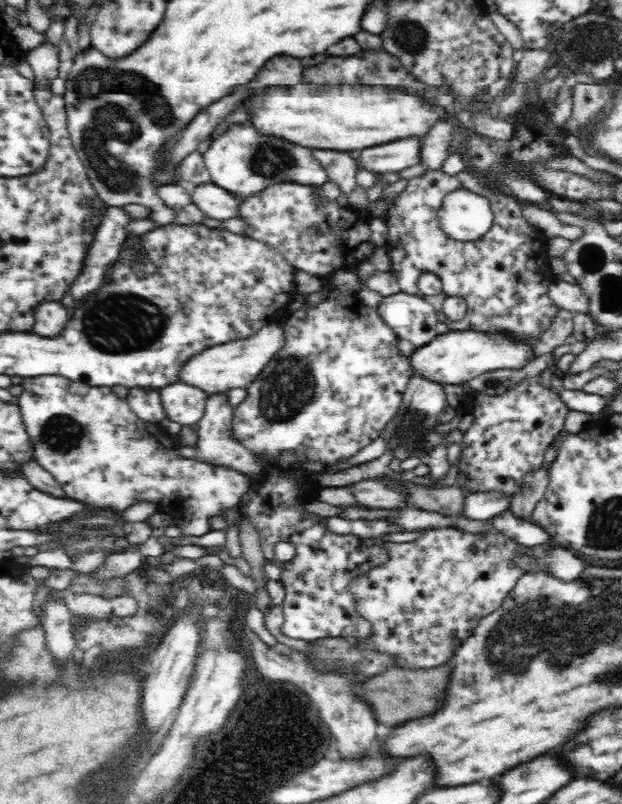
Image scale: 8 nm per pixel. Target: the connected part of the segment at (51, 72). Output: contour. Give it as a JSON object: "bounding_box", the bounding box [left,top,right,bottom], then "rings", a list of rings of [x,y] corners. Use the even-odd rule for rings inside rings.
{"bounding_box":[25,43,60,89],"rings":[[[50,43],[25,52],[27,62],[34,73],[37,88],[50,89],[50,81],[58,78],[60,67],[59,49]]]}

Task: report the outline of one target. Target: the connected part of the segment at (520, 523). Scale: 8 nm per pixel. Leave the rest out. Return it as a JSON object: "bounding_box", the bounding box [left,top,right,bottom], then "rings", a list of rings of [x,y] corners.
{"bounding_box":[491,511,552,547],"rings":[[[504,511],[491,519],[493,527],[504,534],[504,536],[513,539],[518,545],[526,547],[536,547],[544,545],[552,540],[541,526],[538,526],[528,518],[517,517],[512,511]]]}

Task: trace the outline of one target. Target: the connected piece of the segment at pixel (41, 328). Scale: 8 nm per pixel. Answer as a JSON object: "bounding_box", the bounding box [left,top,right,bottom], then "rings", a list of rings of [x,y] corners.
{"bounding_box":[33,300,68,336],"rings":[[[44,300],[39,303],[35,316],[33,332],[40,336],[58,336],[68,322],[66,307],[60,300]]]}

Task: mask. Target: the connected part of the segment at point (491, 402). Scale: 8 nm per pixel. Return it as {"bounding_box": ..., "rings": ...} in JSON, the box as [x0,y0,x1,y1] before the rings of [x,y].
{"bounding_box":[457,373,571,502],"rings":[[[542,373],[522,378],[498,396],[464,386],[464,401],[457,410],[472,415],[474,420],[470,428],[463,432],[458,469],[459,473],[464,473],[464,488],[469,494],[496,491],[506,495],[511,502],[522,489],[525,477],[544,468],[545,452],[563,432],[571,411],[558,391],[544,386]]]}

